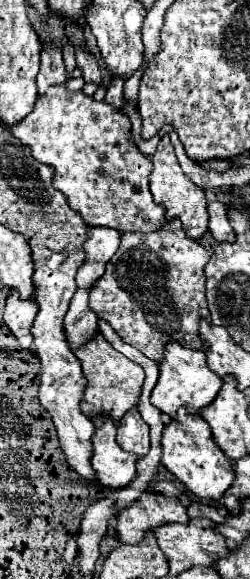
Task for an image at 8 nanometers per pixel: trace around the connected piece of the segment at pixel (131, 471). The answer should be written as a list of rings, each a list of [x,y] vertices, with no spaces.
[[[102,415],[102,425],[92,435],[92,467],[98,481],[106,487],[126,487],[136,477],[138,457],[116,443],[116,425],[112,417]]]

